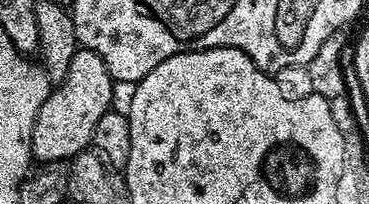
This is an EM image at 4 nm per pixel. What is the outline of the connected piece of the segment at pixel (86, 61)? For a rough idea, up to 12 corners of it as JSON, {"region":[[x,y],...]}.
{"region":[[79,48],[50,89],[31,149],[38,163],[90,149],[113,105],[103,56]]}

